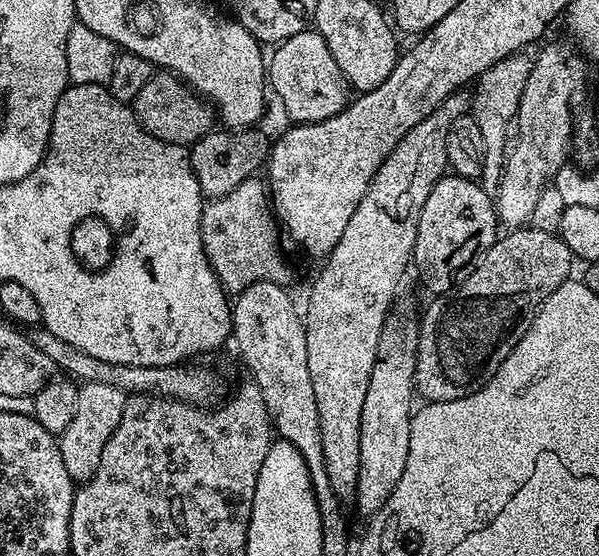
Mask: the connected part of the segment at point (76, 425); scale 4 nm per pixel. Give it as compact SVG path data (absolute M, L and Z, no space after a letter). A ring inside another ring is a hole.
M105 383L79 385L73 419L69 422L69 427L65 427L65 431L57 437L61 459L65 459L65 471L69 471L72 481L88 481L93 471L97 471L97 463L101 463L101 451L105 451L109 435L113 435L113 431L117 431L117 423L121 423L127 398L128 394L117 391L117 387L108 387Z

